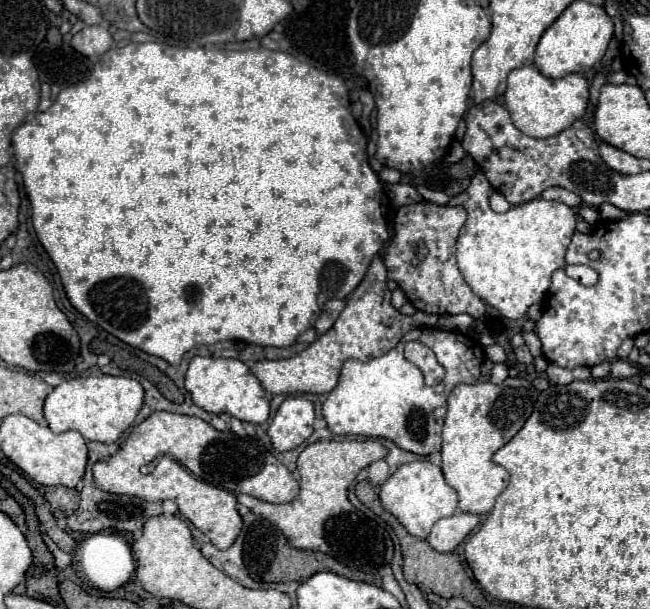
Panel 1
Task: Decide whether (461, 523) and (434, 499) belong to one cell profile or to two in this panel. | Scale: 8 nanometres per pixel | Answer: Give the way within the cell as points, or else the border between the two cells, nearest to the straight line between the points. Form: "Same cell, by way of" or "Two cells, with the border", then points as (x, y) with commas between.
Two cells, with the border (425, 538), (428, 538), (434, 524), (438, 520), (449, 518), (454, 514)

